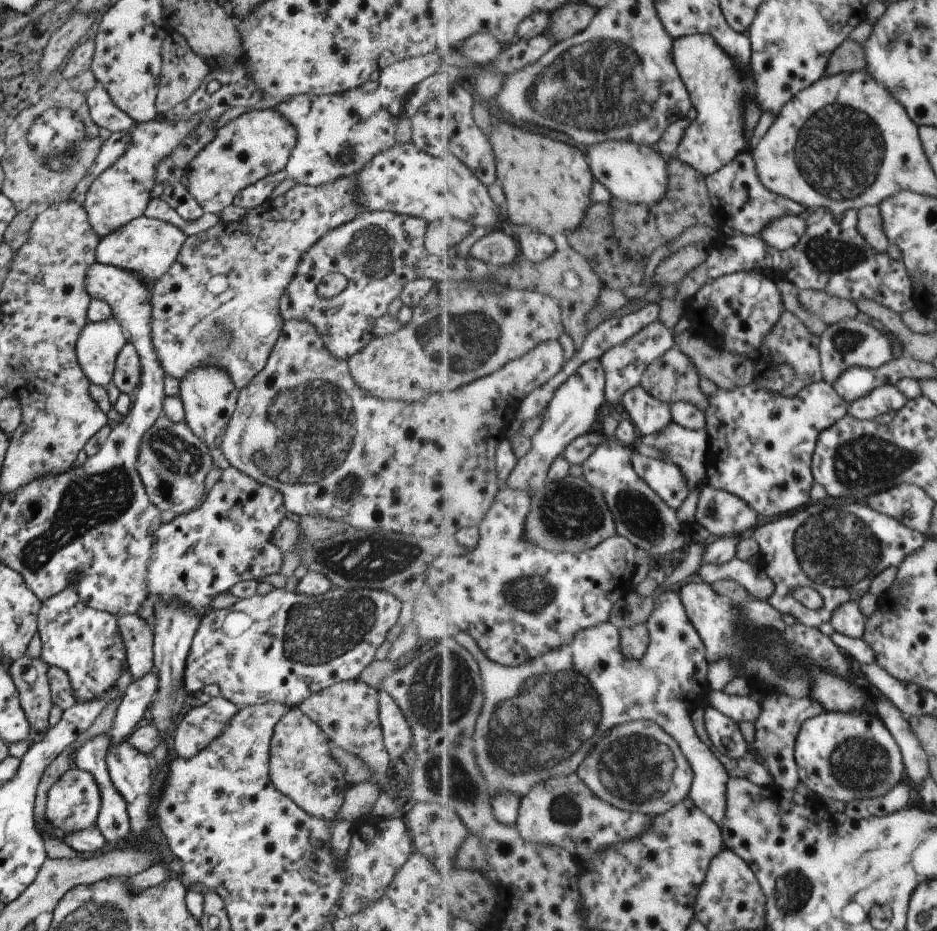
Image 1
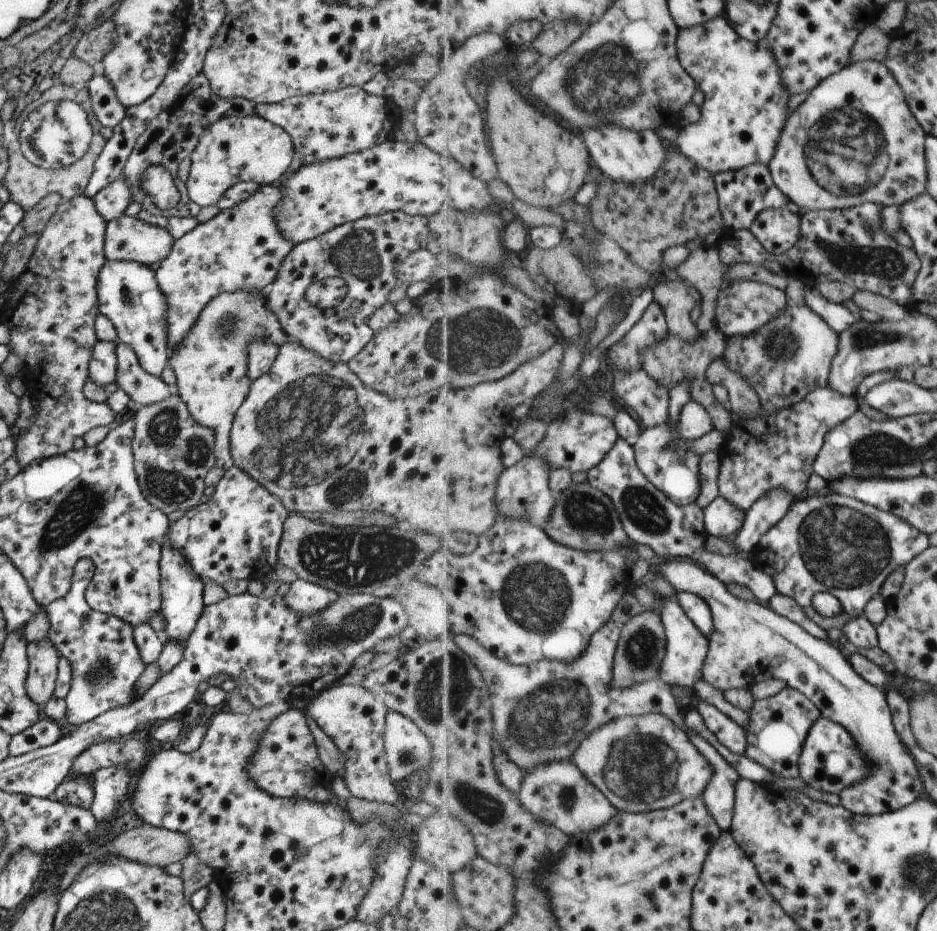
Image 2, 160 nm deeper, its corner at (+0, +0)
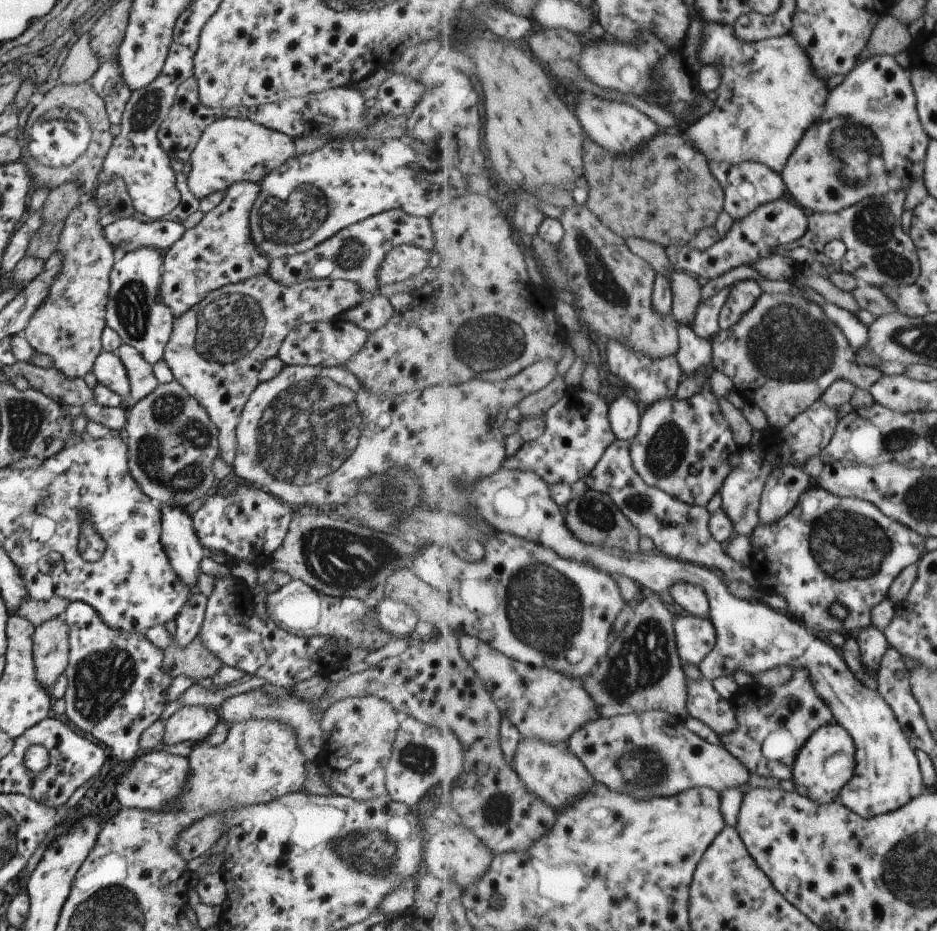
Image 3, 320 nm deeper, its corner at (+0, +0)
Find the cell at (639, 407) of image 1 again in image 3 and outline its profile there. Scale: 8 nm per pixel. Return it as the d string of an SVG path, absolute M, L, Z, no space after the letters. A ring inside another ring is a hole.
M610 339L606 350L609 371L623 379L638 394L637 398L645 406L652 405L661 399L678 396L678 390L683 384L684 370L678 355L669 355L660 359L651 358L648 354L632 349L620 340Z

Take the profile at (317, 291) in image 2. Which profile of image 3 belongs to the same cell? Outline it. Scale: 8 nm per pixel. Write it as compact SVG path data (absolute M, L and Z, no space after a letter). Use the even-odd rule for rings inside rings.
M266 273L241 282L229 283L207 293L197 304L175 317L169 340L165 343L162 359L172 377L205 409L211 422L218 428L218 455L232 464L235 454L238 416L249 395L259 384L261 365L275 357L284 336L299 325L313 325L328 321L354 307L363 300L361 287L345 279L305 279L287 286L273 282Z

